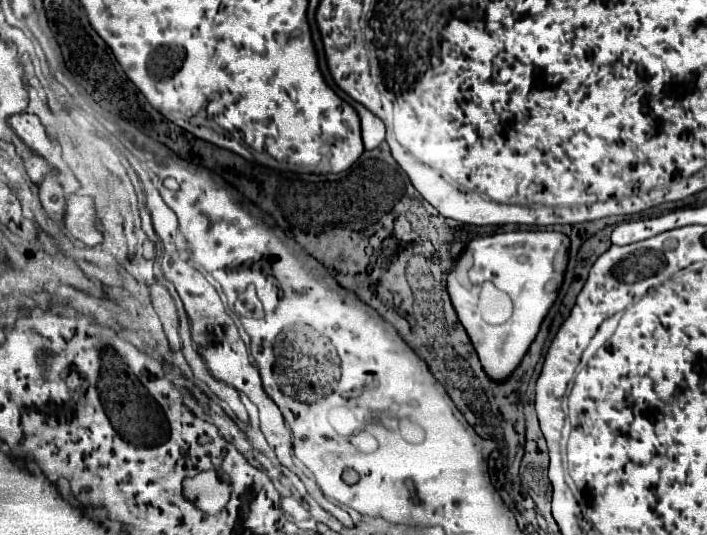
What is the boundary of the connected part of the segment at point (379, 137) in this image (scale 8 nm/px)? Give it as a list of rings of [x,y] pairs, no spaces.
[[[354,104],[352,108],[358,112],[358,116],[362,120],[362,140],[364,140],[364,148],[366,150],[374,150],[374,146],[380,146],[380,142],[384,140],[384,122],[378,116],[370,114],[370,110],[366,110],[364,106]]]

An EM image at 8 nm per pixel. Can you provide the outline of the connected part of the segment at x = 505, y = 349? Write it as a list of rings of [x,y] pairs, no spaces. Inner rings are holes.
[[[562,232],[491,234],[471,240],[462,256],[452,264],[448,276],[450,300],[454,302],[460,322],[478,350],[482,366],[486,366],[486,374],[506,378],[506,374],[518,366],[520,358],[536,338],[546,312],[556,300],[568,262],[568,248],[570,240]],[[486,280],[508,292],[514,304],[512,318],[504,324],[488,324],[478,314],[478,294],[482,282]]]

